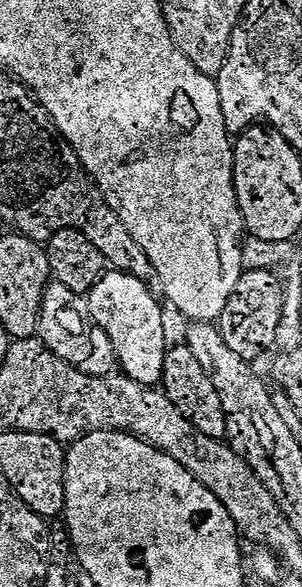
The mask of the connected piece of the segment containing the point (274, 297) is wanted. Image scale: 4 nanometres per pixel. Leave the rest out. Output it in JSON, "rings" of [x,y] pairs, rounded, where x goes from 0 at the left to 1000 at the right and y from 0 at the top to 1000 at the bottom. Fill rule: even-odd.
{"rings":[[[887,460],[811,462],[715,554],[742,576],[742,586],[781,600],[781,606],[838,618],[841,610],[911,588],[930,543],[934,489],[924,475]]]}

